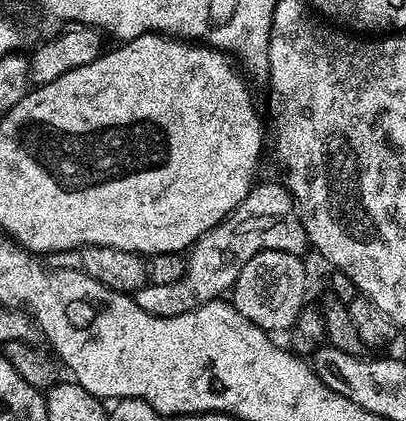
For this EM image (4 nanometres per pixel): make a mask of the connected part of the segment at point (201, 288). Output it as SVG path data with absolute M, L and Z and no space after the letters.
M282 181L262 182L252 186L245 200L241 200L232 214L218 222L190 247L187 267L181 280L164 286L156 282L143 285L133 294L136 304L158 318L181 316L207 302L222 299L234 287L241 268L245 268L245 264L249 264L249 260L261 252L280 250L306 255L306 250L309 250L307 233L290 190Z

